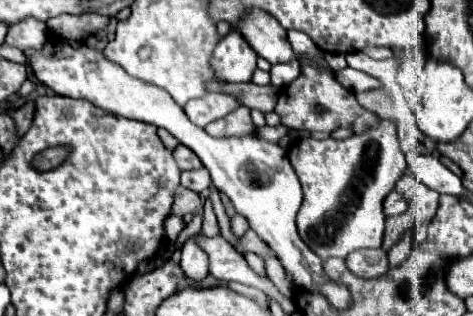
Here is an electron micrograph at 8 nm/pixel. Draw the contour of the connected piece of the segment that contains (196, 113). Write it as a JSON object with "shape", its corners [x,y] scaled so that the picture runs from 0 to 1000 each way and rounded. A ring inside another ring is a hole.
{"shape":[[[442,294],[425,313],[400,320],[387,339],[404,389],[412,389],[416,402],[433,402],[446,383],[476,370],[493,345],[501,345],[501,307],[480,294]]]}

